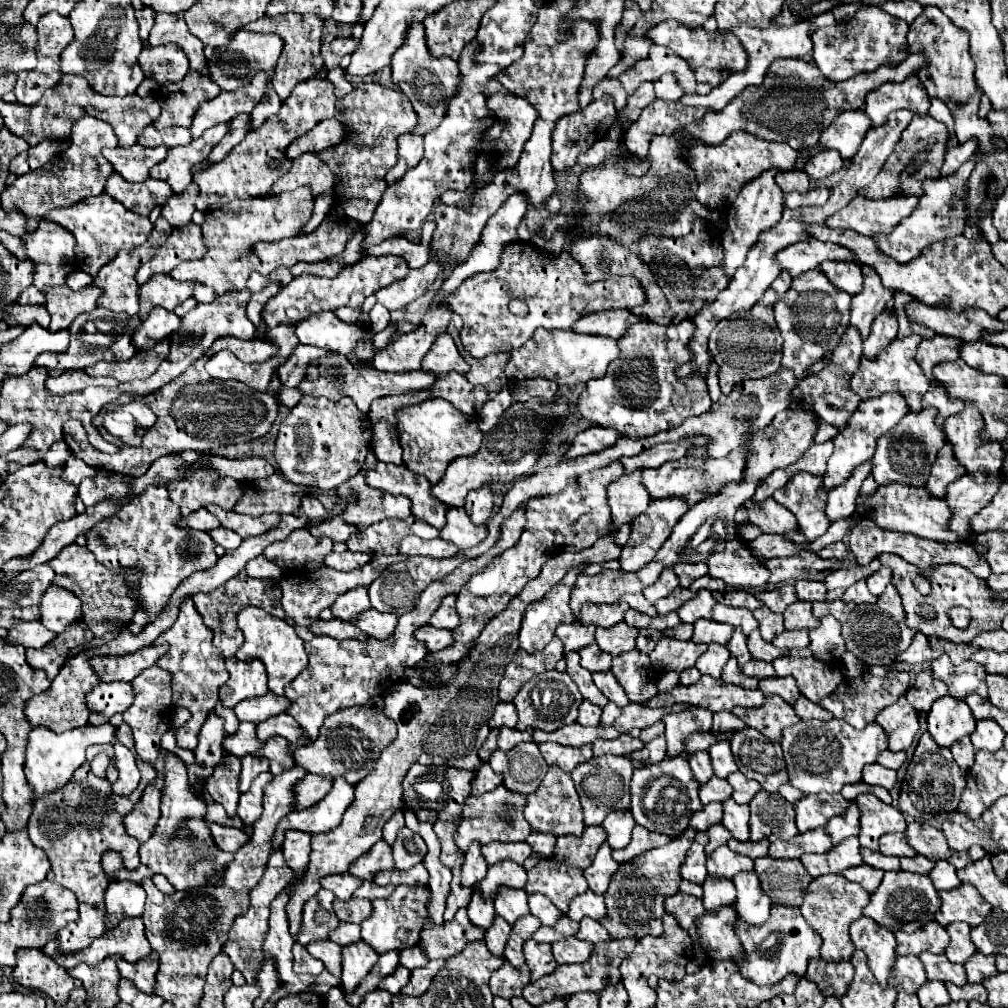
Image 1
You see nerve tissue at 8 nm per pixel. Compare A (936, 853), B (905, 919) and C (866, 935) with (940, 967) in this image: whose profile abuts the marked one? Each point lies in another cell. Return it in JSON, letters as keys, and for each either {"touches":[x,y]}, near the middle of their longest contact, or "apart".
{"A":"apart","B":"apart","C":"apart"}

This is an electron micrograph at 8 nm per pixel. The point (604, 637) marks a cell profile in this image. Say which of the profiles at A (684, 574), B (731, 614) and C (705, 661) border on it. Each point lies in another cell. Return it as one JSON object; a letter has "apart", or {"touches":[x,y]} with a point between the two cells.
{"A":"apart","B":"apart","C":"apart"}

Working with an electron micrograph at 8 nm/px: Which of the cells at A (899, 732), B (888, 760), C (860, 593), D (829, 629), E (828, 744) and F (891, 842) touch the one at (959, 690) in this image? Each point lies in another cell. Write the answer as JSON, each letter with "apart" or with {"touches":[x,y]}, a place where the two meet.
{"A":"apart","B":"apart","C":"apart","D":"apart","E":"apart","F":"apart"}

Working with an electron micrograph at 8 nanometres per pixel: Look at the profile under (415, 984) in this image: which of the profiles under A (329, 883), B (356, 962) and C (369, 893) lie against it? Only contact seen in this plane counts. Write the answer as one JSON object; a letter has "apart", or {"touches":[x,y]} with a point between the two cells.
{"A":"apart","B":"apart","C":"apart"}

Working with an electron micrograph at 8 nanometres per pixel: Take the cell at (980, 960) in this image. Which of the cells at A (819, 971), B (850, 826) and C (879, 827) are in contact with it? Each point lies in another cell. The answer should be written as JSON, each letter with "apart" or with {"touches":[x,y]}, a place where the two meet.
{"A":"apart","B":"apart","C":"apart"}

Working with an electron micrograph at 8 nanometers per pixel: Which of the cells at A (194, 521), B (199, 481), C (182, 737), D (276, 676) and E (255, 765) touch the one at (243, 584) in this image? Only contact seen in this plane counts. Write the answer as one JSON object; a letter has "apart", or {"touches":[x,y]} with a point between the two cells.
{"A":"apart","B":"apart","C":{"touches":[209,629]},"D":{"touches":[243,631]},"E":"apart"}

